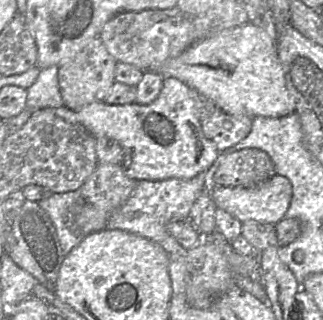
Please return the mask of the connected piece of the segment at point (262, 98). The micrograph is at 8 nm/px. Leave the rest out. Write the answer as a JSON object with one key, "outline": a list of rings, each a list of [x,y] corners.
{"outline":[[[251,21],[193,43],[179,56],[161,63],[158,73],[177,78],[234,116],[280,118],[295,113],[277,44]]]}

